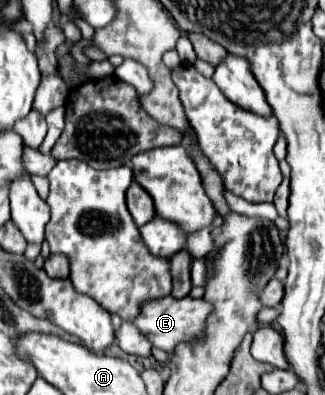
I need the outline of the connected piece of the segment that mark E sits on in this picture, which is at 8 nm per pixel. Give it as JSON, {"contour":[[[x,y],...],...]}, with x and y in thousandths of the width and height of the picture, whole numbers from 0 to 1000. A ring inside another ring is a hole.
{"contour":[[[526,747],[495,752],[489,762],[452,762],[440,782],[428,787],[428,803],[403,808],[403,818],[465,863],[471,878],[502,884],[514,894],[532,894],[545,868],[563,863],[625,863],[631,848],[631,808],[649,792],[649,772],[625,757],[532,757]]]}

